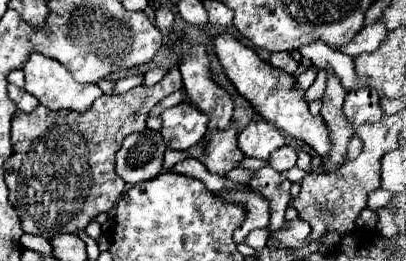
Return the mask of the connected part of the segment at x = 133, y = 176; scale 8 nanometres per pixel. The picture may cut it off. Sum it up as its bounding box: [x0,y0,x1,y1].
[117,128,165,184]

